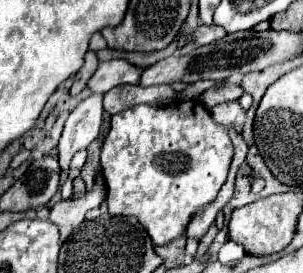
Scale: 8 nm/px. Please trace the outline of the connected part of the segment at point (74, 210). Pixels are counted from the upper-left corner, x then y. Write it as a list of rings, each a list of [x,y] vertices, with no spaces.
[[[96,182],[94,184],[94,190],[92,192],[86,192],[84,198],[80,198],[80,200],[60,200],[60,202],[56,202],[50,208],[48,220],[54,222],[54,224],[58,224],[62,240],[66,240],[74,232],[74,228],[82,224],[84,214],[90,208],[100,206],[100,202],[104,200],[104,194],[106,194],[104,186]]]

